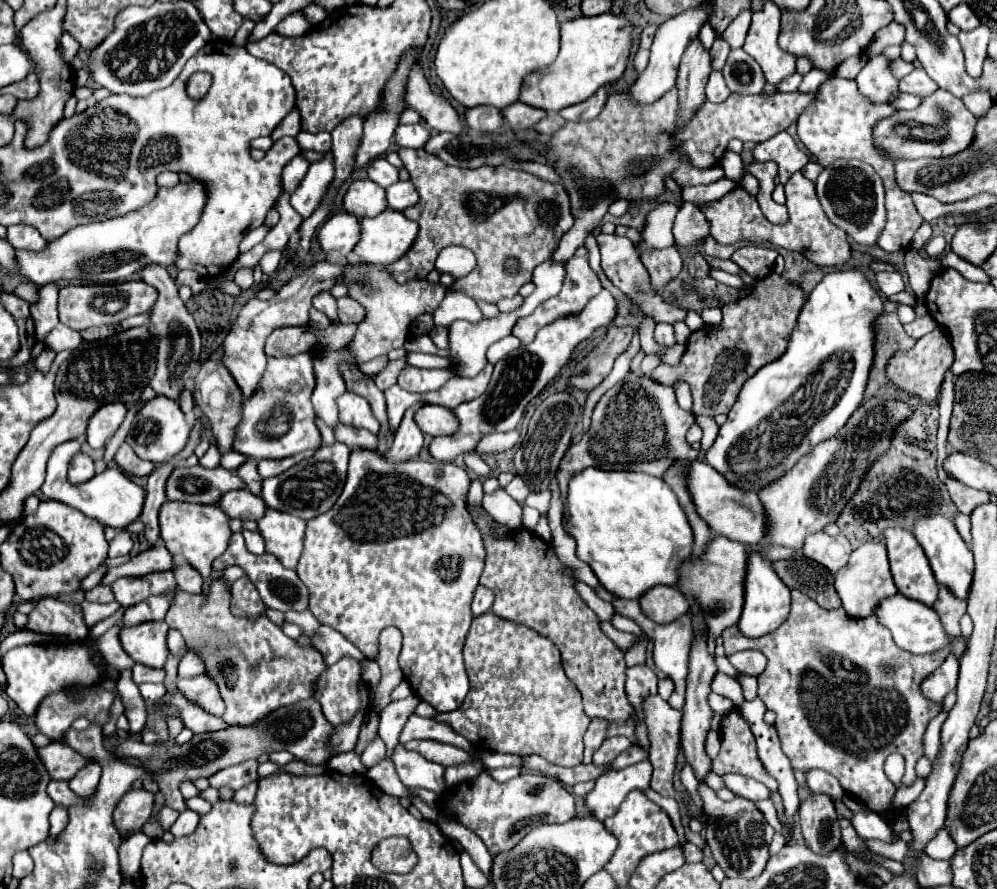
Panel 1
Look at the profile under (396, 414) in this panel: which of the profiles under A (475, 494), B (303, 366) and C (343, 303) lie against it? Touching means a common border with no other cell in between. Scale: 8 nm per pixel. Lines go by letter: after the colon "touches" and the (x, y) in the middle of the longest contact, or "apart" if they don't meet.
A: apart
B: apart
C: apart

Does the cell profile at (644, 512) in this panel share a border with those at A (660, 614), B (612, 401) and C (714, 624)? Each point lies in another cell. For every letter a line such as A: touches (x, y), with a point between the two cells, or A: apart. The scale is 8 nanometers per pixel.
A: touches (655, 586)
B: touches (607, 470)
C: touches (679, 570)

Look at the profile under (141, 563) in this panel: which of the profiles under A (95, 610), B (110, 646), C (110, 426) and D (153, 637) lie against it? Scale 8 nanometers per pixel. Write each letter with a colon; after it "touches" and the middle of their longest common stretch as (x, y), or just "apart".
A: apart
B: apart
C: apart
D: apart

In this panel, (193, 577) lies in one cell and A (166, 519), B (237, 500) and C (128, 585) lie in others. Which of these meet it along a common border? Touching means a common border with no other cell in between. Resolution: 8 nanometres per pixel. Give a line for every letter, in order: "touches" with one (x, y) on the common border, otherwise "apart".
A: touches (196, 570)
B: apart
C: touches (174, 576)

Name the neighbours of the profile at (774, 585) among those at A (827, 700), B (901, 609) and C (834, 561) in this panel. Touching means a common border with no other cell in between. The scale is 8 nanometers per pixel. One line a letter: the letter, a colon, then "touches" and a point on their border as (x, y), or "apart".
A: touches (772, 631)
B: apart
C: apart

